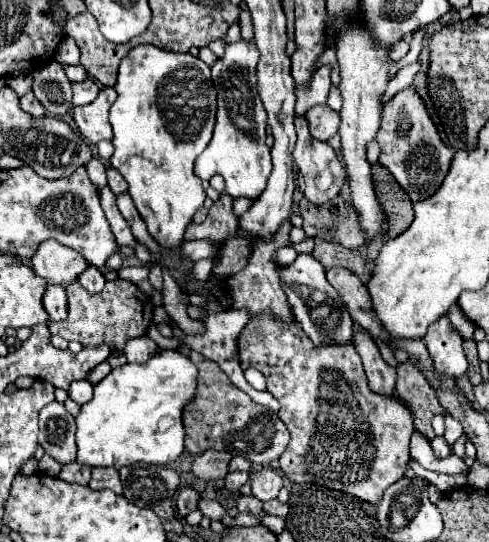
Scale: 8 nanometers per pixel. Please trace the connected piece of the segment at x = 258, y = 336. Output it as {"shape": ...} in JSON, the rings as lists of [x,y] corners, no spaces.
{"shape":[[[258,316],[244,326],[238,350],[242,368],[252,366],[260,370],[266,376],[268,392],[280,402],[278,416],[290,430],[290,444],[280,456],[280,470],[286,478],[292,482],[314,482],[376,504],[382,492],[404,476],[406,462],[410,460],[414,414],[398,396],[376,394],[368,388],[361,358],[353,344],[314,346],[298,324],[286,326],[272,320],[272,316]]]}

